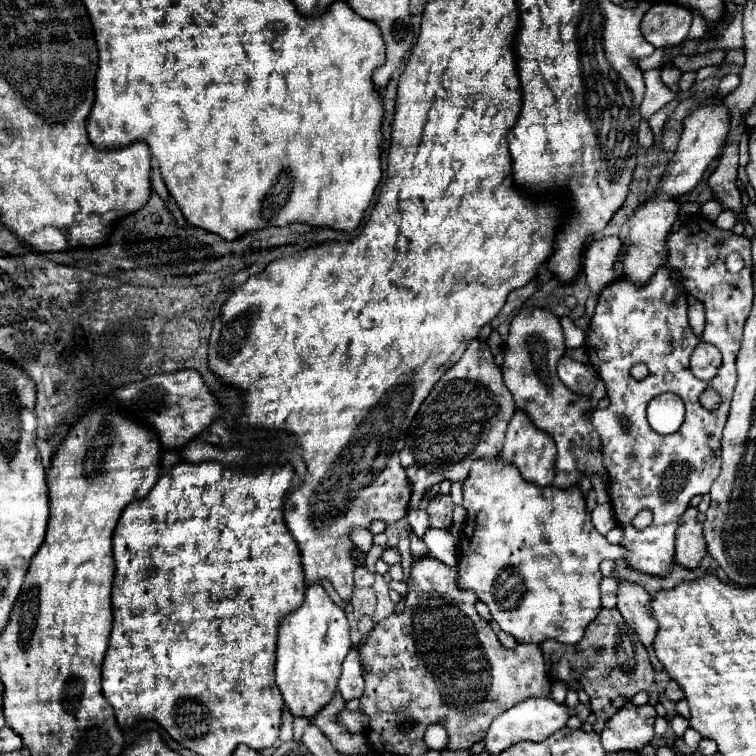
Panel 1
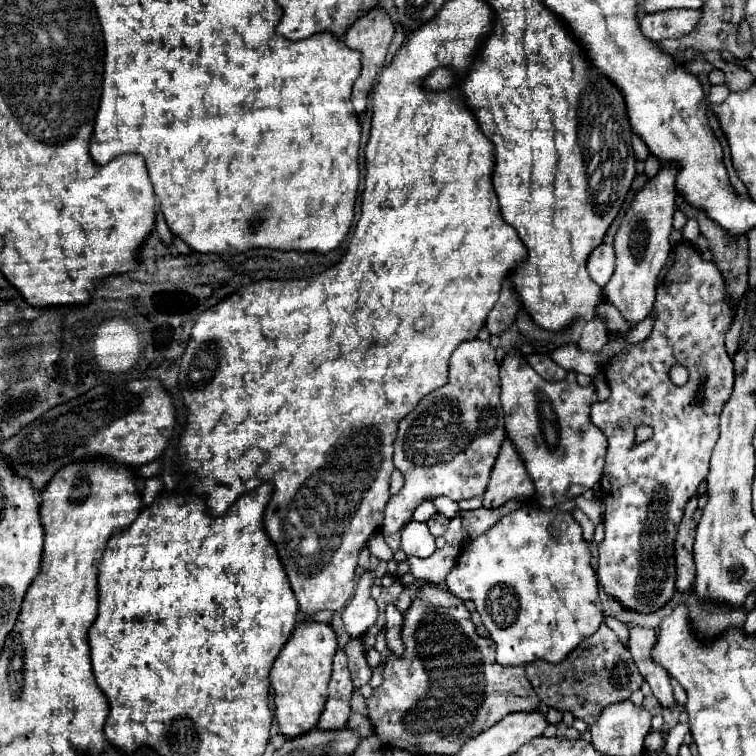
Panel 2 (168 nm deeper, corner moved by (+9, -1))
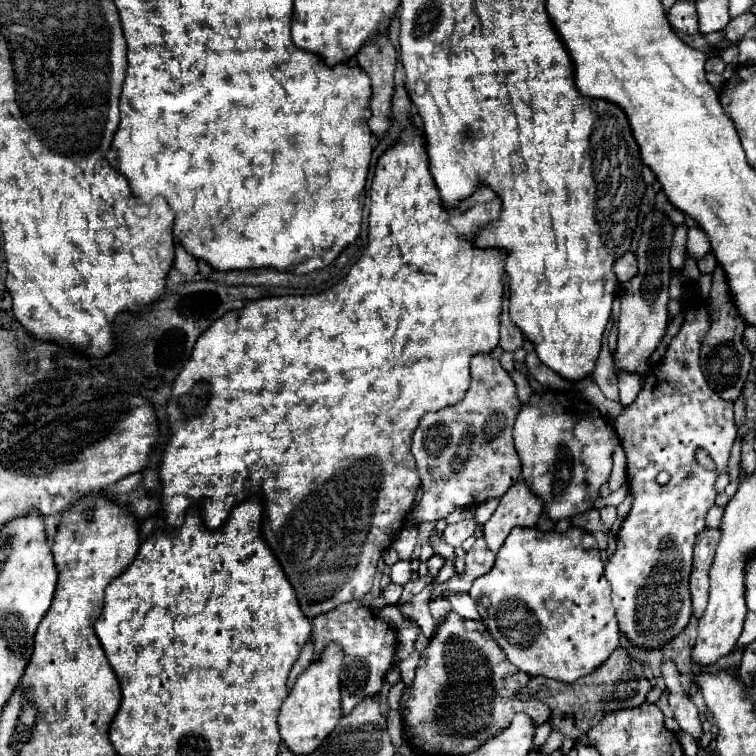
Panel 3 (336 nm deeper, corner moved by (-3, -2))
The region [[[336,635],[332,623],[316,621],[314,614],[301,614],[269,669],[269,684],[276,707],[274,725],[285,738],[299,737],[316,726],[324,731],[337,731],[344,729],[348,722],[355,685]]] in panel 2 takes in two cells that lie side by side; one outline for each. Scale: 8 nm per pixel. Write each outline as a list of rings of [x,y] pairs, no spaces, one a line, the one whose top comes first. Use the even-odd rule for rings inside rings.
[[[301,614],[292,630],[288,641],[269,669],[269,684],[274,695],[274,725],[285,738],[299,737],[317,726],[318,720],[328,698],[329,681],[333,669],[333,659],[338,648],[337,633],[332,623],[321,623],[314,619],[314,614]]]
[[[338,646],[333,659],[333,669],[329,681],[328,698],[318,720],[318,728],[324,731],[344,729],[351,715],[351,698],[355,695],[355,685],[351,681],[347,657]]]

